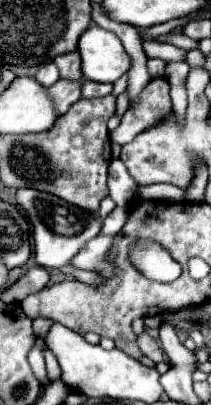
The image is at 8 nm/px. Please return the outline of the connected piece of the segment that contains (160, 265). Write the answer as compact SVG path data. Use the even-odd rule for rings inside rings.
M136 240L132 243L130 260L150 280L172 282L182 272L182 266L174 258L170 258L170 254L160 244L148 240Z

